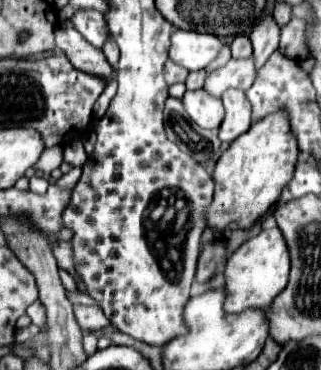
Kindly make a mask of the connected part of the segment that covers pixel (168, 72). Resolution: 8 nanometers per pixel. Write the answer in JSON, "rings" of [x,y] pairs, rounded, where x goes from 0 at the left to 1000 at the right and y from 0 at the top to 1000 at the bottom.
{"rings":[[[520,165],[514,181],[508,181],[508,208],[514,208],[514,224],[520,230],[539,230],[539,224],[576,224],[589,192],[576,192],[570,181],[558,176],[539,176],[539,165]]]}

